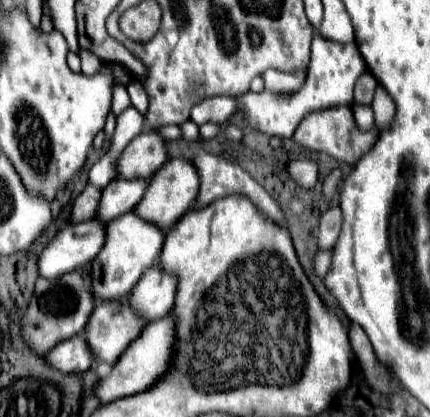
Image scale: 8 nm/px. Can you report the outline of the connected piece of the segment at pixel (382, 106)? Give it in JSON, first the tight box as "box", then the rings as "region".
{"box":[371,86,395,128],"region":[[[383,86],[375,88],[375,98],[373,98],[371,108],[375,112],[375,124],[377,124],[377,128],[383,128],[383,124],[391,122],[391,116],[395,114],[395,104],[393,104],[391,96],[387,94],[387,90]]]}

